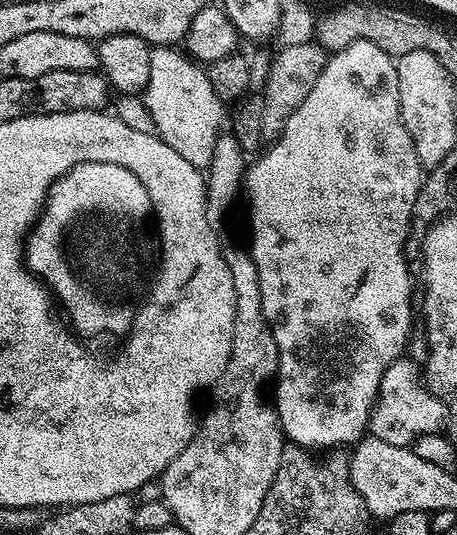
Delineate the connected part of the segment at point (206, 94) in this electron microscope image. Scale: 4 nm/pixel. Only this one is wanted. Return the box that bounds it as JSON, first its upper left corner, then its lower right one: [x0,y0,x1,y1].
[142,46,226,170]

